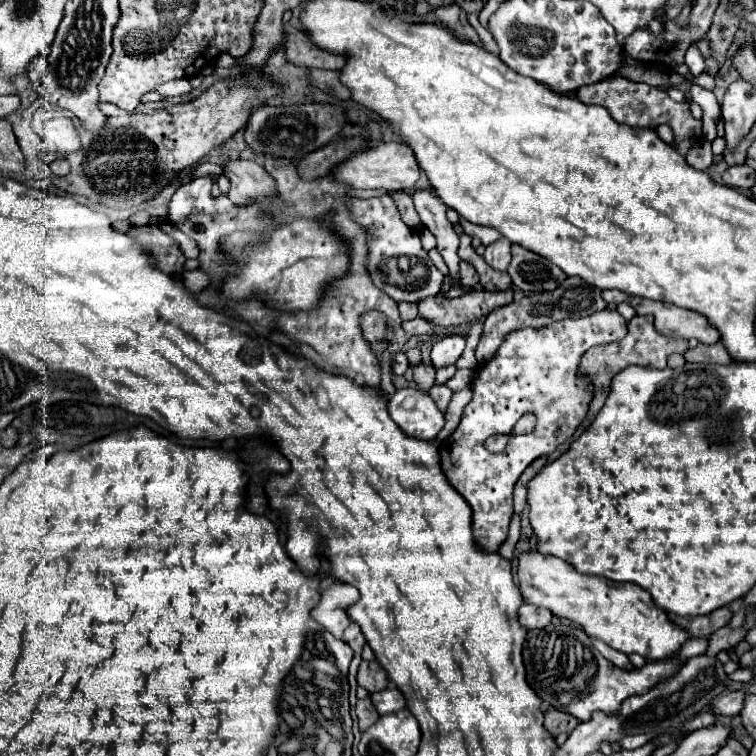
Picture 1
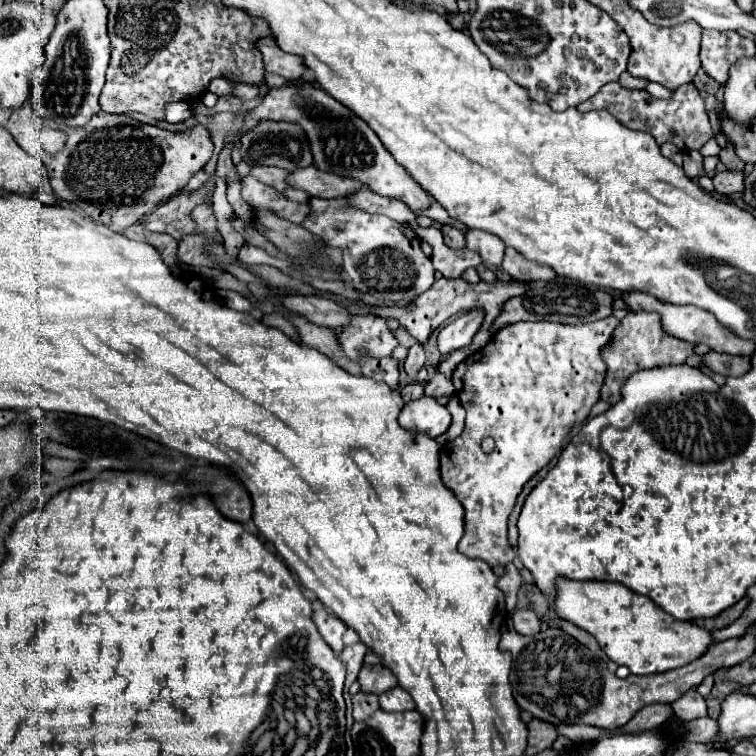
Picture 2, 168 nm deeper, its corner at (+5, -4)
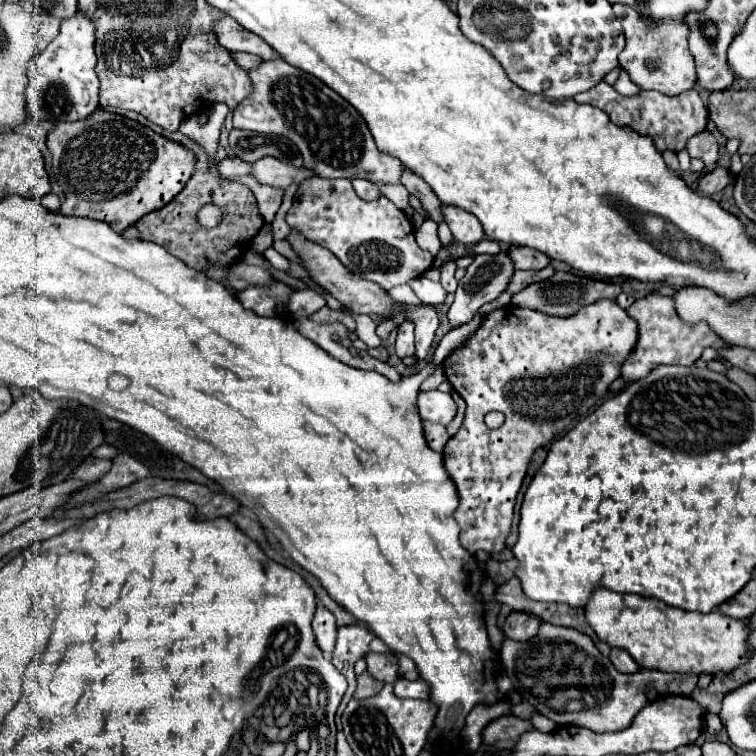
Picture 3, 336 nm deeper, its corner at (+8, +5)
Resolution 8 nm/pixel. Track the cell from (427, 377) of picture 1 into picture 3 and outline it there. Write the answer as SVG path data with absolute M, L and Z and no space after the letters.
M405 322L399 326L399 332L397 332L397 356L405 358L405 356L413 356L413 354L415 354L413 324Z

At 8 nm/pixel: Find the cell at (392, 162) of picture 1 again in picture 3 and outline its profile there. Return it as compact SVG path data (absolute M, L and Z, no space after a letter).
M261 158L259 162L253 164L251 176L255 176L261 184L287 188L291 184L301 184L303 180L309 180L309 178L313 178L317 174L311 172L309 168L305 168L305 166L295 168L291 164L275 160L275 158Z

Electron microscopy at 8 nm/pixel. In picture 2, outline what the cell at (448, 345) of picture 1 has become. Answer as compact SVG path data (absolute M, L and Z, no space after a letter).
M472 309L460 315L458 319L450 321L438 335L438 349L442 355L448 355L460 347L470 345L474 333L482 327L484 321L484 311L482 309Z

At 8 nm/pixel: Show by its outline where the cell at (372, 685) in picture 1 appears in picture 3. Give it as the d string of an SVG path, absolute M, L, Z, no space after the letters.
M369 652L365 656L367 662L367 672L379 680L379 682L393 682L397 680L397 660L393 656L393 652L385 652L385 654L375 654Z

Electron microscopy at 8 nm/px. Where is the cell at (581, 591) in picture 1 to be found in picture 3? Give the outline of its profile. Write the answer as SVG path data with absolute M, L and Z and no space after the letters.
M597 588L587 604L583 606L587 624L595 630L599 640L607 642L611 648L621 648L631 654L631 658L645 668L659 668L663 672L693 672L693 674L715 674L719 670L727 672L745 662L747 658L747 628L743 620L733 620L721 612L687 612L681 608L667 606L661 600L649 600L633 594L617 594L607 588Z

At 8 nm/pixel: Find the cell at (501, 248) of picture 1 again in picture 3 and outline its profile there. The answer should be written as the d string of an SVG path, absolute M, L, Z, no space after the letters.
M443 206L443 212L445 212L445 222L449 224L457 242L473 246L485 238L481 222L471 212L461 212L461 208L449 208L449 206Z

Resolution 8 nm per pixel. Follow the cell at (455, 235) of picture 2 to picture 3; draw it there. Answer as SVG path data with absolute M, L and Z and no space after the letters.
M405 170L405 176L401 176L401 184L411 192L411 196L417 196L423 204L423 208L429 212L429 216L435 222L443 222L443 212L441 212L441 202L437 200L435 192L429 188L429 184L425 184L425 180L421 180L419 176L413 176L413 172Z

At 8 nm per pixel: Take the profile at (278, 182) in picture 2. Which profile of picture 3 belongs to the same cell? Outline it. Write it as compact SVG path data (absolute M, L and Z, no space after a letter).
M225 158L219 162L219 172L225 176L225 178L231 178L231 176L249 176L253 164L251 162L245 162L245 160L239 160L239 158Z

